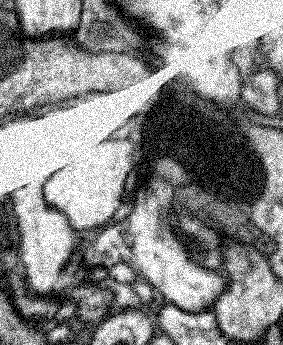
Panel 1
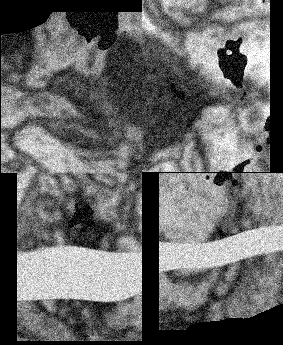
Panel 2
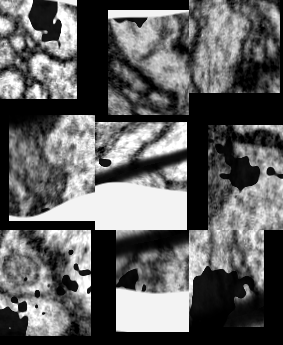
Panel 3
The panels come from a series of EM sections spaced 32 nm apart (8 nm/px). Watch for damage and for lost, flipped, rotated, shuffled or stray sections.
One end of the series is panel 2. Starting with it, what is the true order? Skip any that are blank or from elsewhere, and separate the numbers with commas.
2, 1, 3

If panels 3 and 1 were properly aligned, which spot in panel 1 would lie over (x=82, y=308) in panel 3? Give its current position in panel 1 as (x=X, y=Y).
(x=181, y=80)

